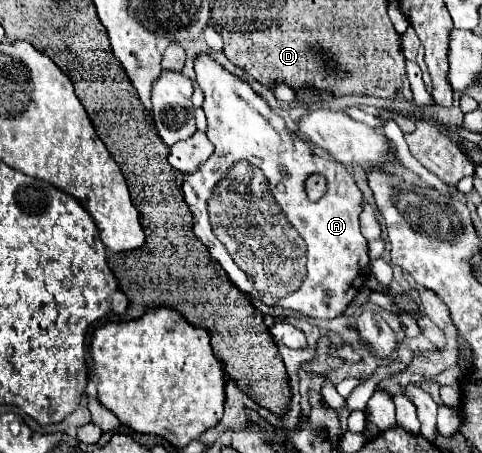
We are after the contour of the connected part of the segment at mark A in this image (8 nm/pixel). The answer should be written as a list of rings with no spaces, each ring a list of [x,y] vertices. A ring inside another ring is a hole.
[[[199,54],[195,58],[195,74],[205,94],[203,110],[209,122],[207,136],[213,138],[215,144],[215,152],[205,164],[225,172],[233,164],[249,164],[247,160],[251,160],[263,170],[271,182],[273,196],[307,244],[307,274],[299,286],[303,314],[327,320],[341,316],[361,290],[369,270],[367,240],[359,232],[363,194],[353,176],[343,164],[309,152],[309,142],[299,142],[299,138],[285,128],[283,118],[275,114],[247,82],[227,72],[213,58]],[[313,174],[323,174],[327,178],[327,190],[319,202],[311,202],[305,194],[305,180]]]

